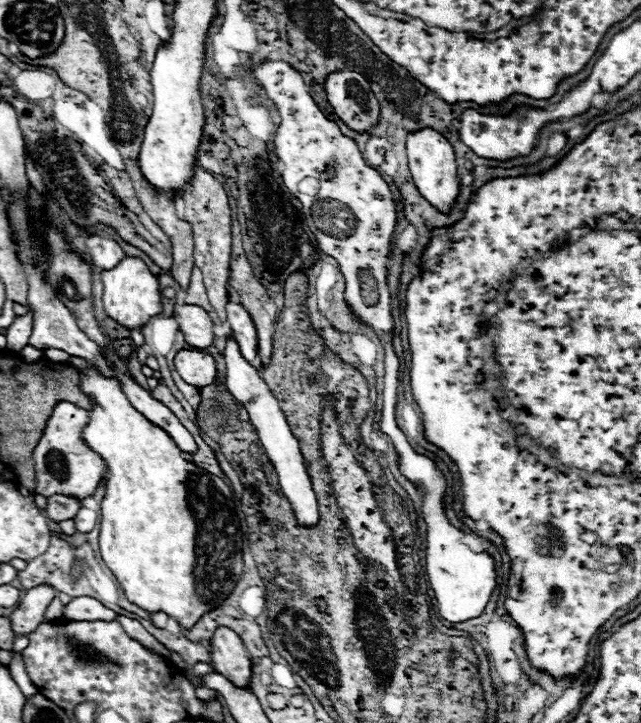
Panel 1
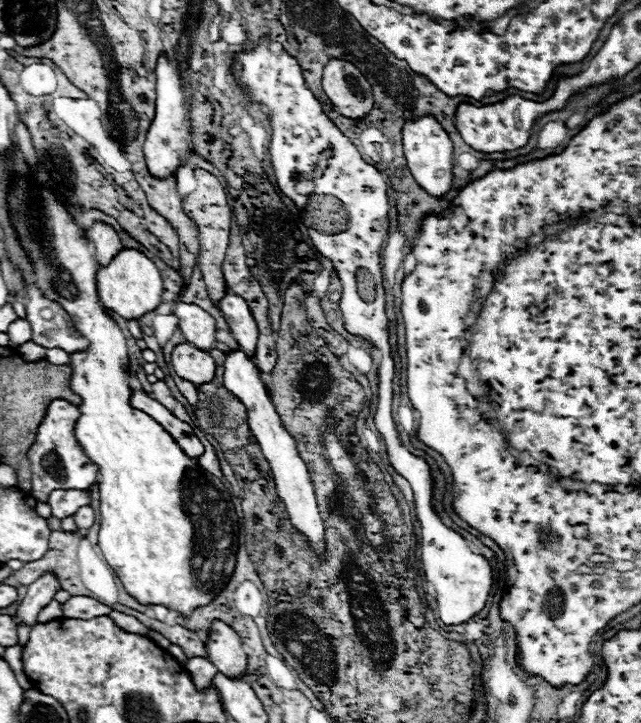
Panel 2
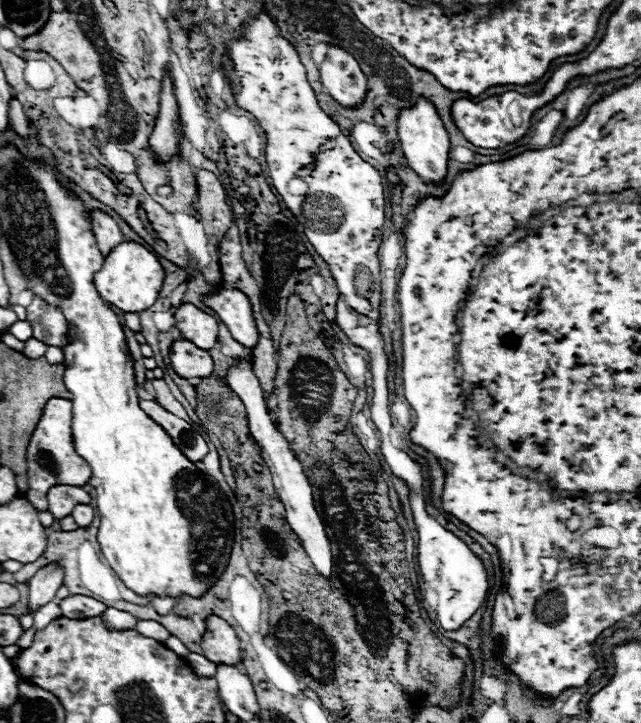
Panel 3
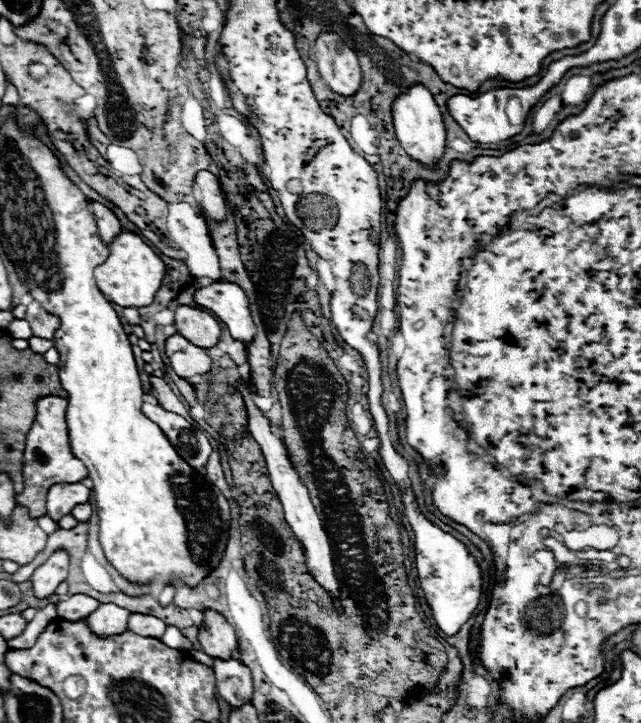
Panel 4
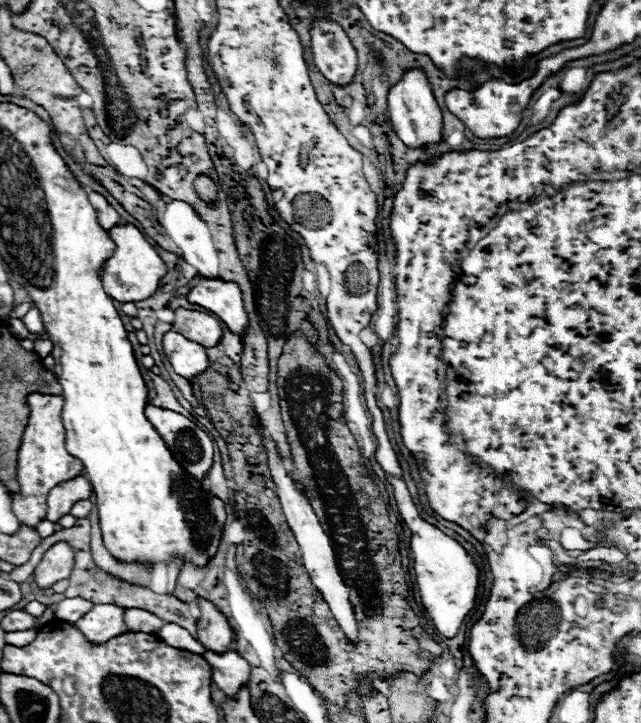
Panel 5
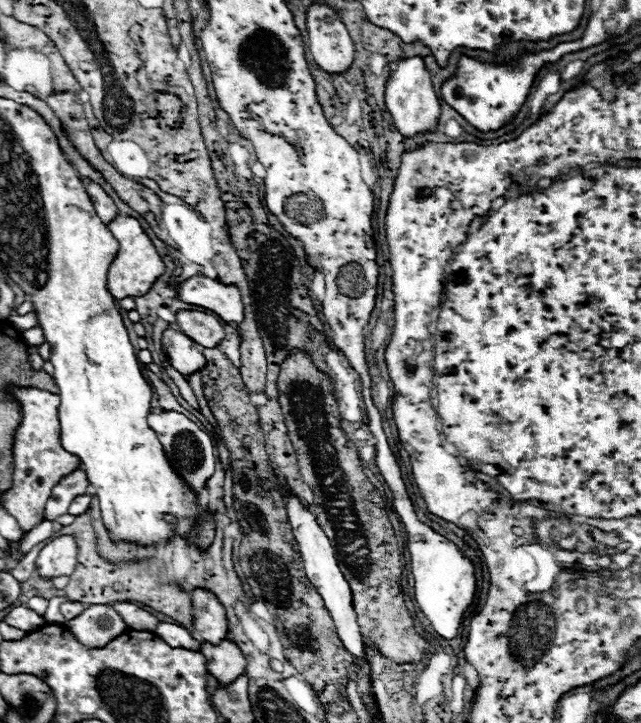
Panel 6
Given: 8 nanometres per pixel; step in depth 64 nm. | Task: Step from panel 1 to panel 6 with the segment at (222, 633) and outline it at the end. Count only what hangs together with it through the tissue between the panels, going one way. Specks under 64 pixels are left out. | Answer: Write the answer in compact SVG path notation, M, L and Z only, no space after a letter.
M206 590L192 592L192 604L196 608L194 616L194 630L200 642L210 642L218 646L222 640L228 638L228 620L222 604L216 600L214 594Z

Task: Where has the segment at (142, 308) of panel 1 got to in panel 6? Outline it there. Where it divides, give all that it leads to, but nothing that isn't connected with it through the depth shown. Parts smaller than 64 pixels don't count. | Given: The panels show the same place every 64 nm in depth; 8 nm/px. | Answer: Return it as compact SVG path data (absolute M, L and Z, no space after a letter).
M118 216L116 220L112 220L108 224L108 228L120 244L120 250L116 252L116 256L114 256L114 260L108 268L108 276L106 276L108 292L116 300L122 300L122 298L128 298L128 296L138 298L138 296L148 294L152 284L166 272L166 266L164 266L162 258L158 256L152 240L146 236L140 222L136 218L130 218L130 216Z

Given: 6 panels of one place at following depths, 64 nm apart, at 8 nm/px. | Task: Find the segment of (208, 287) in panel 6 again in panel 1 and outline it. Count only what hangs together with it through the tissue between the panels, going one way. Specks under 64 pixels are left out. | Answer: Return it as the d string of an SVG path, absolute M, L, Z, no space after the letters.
M228 302L226 314L228 314L228 324L232 328L232 336L238 342L244 360L254 364L258 360L258 342L256 342L256 328L250 314L238 302Z

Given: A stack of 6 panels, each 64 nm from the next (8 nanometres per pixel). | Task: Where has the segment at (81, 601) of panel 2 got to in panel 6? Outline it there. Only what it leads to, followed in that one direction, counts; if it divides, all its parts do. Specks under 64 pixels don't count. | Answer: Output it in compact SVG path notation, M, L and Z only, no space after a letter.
M64 600L60 604L60 614L64 616L64 620L72 620L74 616L80 616L84 612L84 604L76 602L76 600Z

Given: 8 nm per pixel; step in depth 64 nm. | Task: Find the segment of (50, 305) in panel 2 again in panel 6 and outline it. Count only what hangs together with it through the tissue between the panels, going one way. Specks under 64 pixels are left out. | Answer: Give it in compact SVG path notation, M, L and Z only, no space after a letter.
M28 312L24 316L12 316L12 324L22 330L30 330L30 328L38 326L38 316L36 316L36 312Z

